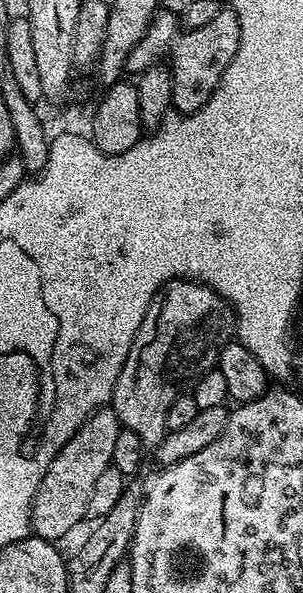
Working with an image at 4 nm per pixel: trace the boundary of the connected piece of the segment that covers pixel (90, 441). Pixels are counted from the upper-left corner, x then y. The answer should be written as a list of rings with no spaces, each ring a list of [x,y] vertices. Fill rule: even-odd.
[[[95,411],[47,466],[45,477],[39,482],[35,499],[31,502],[31,529],[38,538],[60,541],[82,519],[88,518],[89,497],[93,497],[93,488],[100,480],[101,473],[112,467],[113,448],[120,430],[121,424],[114,411]]]

